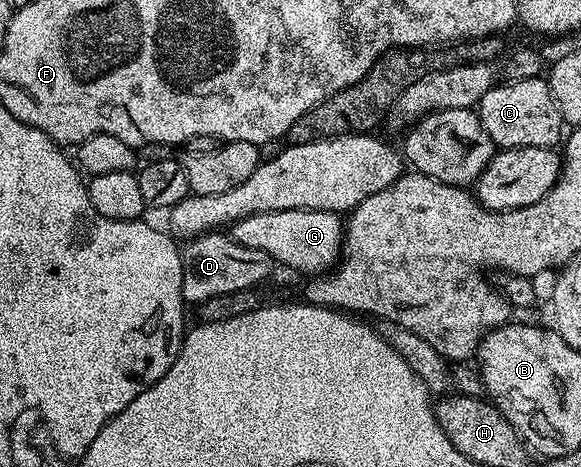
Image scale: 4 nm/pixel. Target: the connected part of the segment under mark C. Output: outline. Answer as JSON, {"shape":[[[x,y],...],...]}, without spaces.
{"shape":[[[548,79],[511,80],[510,84],[494,83],[487,94],[483,94],[479,105],[481,125],[493,139],[494,145],[501,150],[527,146],[556,149],[563,140],[563,121],[559,106],[549,89]]]}

